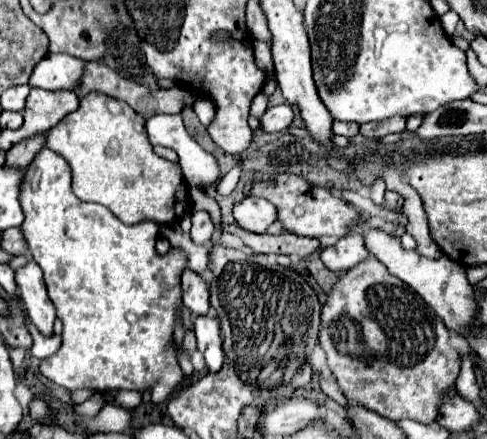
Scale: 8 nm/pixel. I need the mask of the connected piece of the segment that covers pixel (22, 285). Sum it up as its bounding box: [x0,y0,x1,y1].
[16,259,56,337]

